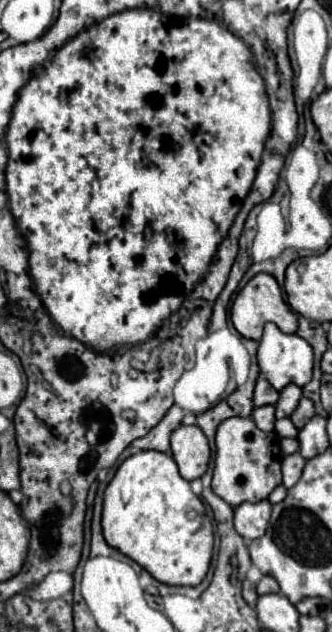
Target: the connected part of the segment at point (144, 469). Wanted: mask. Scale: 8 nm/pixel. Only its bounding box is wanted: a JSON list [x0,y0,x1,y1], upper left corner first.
[103,451,214,585]

